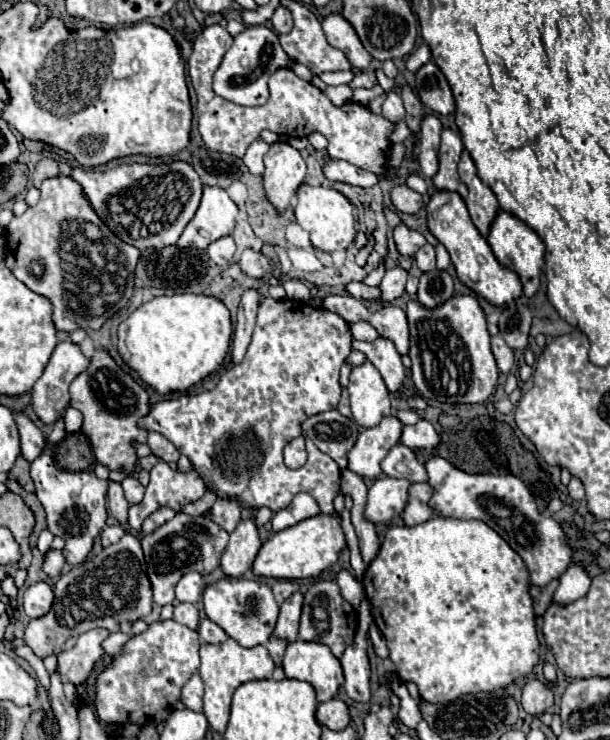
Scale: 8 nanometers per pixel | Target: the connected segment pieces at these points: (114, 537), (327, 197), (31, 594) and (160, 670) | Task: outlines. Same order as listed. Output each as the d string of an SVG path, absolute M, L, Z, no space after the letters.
M115 524L115 526L105 526L103 532L101 532L101 536L99 536L99 542L101 542L101 546L115 544L123 534L125 534L125 530L123 530L119 524Z
M303 184L297 190L295 218L301 224L301 228L311 234L311 244L323 252L345 250L355 240L355 234L357 234L353 204L341 192L337 192L333 188L313 188L313 186Z
M37 582L33 586L27 588L25 596L23 596L23 608L25 608L25 614L29 618L41 618L45 616L49 610L51 610L51 604L53 604L53 590L49 584L45 582Z
M157 620L147 626L145 632L131 636L123 644L121 652L113 656L113 662L107 664L95 678L95 714L103 724L159 724L167 722L175 702L181 698L181 688L185 682L199 670L199 634L175 620Z

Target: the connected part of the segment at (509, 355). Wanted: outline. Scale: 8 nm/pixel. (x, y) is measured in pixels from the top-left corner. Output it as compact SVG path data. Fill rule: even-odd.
M491 336L491 350L493 350L493 356L497 360L497 368L503 374L507 374L513 368L513 362L515 362L513 350L505 344L505 340L501 336Z

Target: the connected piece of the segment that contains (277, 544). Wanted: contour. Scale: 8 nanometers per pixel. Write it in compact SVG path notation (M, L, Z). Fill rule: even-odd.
M319 514L281 532L273 532L253 560L253 574L279 580L315 578L337 562L339 552L343 548L345 548L345 536L341 530L341 520L335 514L333 516Z

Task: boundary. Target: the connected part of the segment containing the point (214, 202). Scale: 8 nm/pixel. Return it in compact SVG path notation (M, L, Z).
M205 186L199 210L187 224L177 246L179 248L199 248L205 250L211 242L229 236L235 228L237 206L223 188Z

